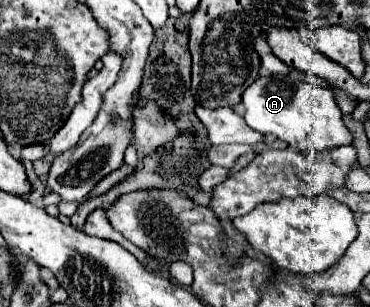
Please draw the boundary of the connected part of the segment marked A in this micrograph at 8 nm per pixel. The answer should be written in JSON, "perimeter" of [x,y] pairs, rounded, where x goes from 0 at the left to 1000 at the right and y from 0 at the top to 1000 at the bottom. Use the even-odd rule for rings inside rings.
{"perimeter":[[[732,248],[689,261],[657,300],[662,397],[705,436],[738,436],[797,489],[900,489],[954,463],[949,430],[922,391],[922,358],[889,287],[797,261],[786,248]]]}

